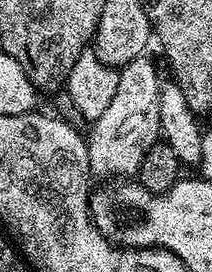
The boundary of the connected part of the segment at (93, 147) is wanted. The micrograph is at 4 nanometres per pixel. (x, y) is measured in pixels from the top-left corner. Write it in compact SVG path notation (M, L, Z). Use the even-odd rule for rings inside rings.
M150 57L133 59L128 61L128 65L120 68L118 71L118 84L116 85L116 97L112 97L108 109L104 109L104 113L100 113L100 117L93 120L88 131L86 148L90 158L90 169L95 176L137 176L138 167L144 161L145 155L160 139L160 93L162 92L162 84L163 80L158 79L158 71L154 68L154 63L150 60Z

